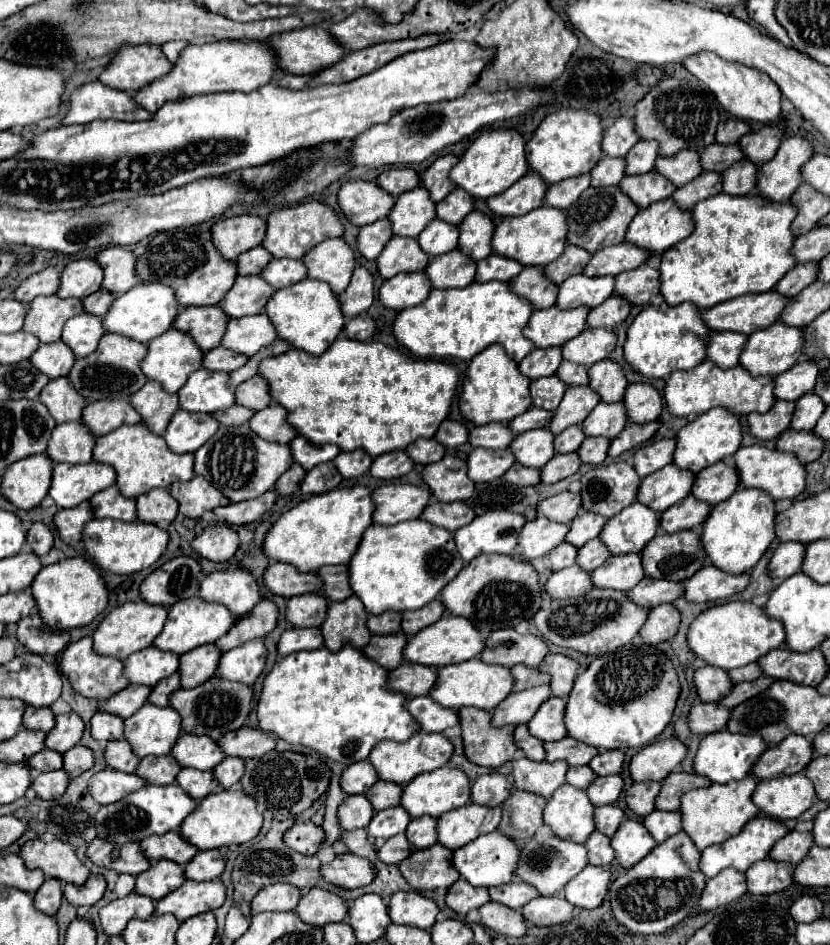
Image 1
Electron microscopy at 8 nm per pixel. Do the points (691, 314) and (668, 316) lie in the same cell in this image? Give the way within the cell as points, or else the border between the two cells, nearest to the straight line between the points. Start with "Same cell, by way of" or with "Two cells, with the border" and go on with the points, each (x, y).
Same cell, by way of (678, 323)

